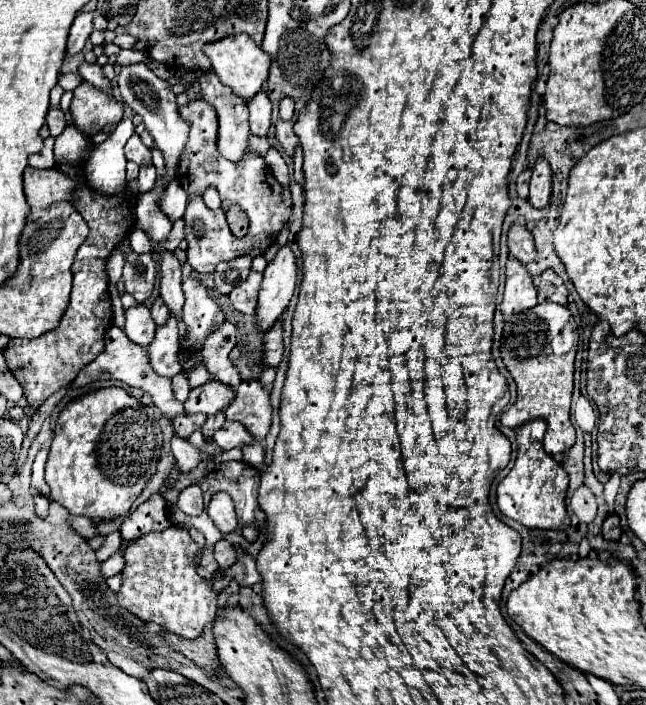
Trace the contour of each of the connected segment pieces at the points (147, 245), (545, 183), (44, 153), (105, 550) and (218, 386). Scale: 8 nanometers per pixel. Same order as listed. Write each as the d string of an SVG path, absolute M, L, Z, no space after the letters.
M135 228L129 236L129 244L135 252L139 254L145 254L145 252L151 252L151 240L147 238L147 234L141 230L141 228Z
M537 158L533 176L531 176L531 194L529 194L529 204L533 208L545 208L549 204L551 196L551 168L545 164L545 158Z
M47 138L41 152L31 154L29 156L29 166L33 168L53 168L55 166L55 158L53 158L53 138Z
M111 532L111 534L107 534L103 546L95 552L95 554L97 554L97 562L101 564L105 558L109 558L111 554L115 554L117 548L119 548L119 544L121 544L121 534L119 534L119 532Z
M207 382L203 386L197 386L189 392L189 398L185 400L185 412L187 414L215 414L219 410L225 410L233 402L233 390L223 382Z

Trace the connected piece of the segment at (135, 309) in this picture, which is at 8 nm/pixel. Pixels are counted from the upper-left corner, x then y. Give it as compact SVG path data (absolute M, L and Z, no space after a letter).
M135 302L131 308L125 310L125 334L131 342L139 346L149 346L155 336L155 324L151 318L151 312L145 304Z

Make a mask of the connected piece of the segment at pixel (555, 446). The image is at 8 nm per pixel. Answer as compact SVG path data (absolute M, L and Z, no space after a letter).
M541 302L531 310L509 316L501 340L501 356L515 378L517 400L501 414L501 424L509 428L519 428L523 422L533 418L547 420L545 452L559 454L575 444L575 428L569 418L573 374L575 374L575 354L579 344L577 324L571 312L555 302Z

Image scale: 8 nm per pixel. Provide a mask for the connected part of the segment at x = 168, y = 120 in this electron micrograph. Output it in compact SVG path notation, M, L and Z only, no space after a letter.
M143 62L141 64L131 64L131 66L121 66L121 72L117 76L119 90L123 94L125 104L133 108L143 118L145 128L151 132L155 140L155 148L159 148L165 156L165 168L167 168L167 180L173 180L177 174L177 156L181 156L181 148L185 146L185 140L189 138L189 126L177 116L177 102L175 94L169 88L169 84L161 78L157 78Z

